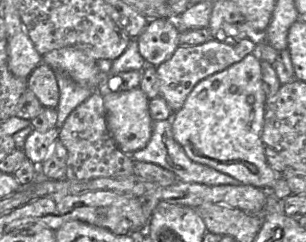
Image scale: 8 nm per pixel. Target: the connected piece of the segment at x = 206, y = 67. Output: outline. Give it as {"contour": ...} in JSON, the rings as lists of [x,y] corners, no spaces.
{"contour":[[[245,37],[236,42],[212,39],[199,45],[179,46],[168,60],[156,67],[159,95],[165,99],[173,113],[177,112],[198,82],[241,61],[248,54],[255,53],[258,42],[258,37]]]}

